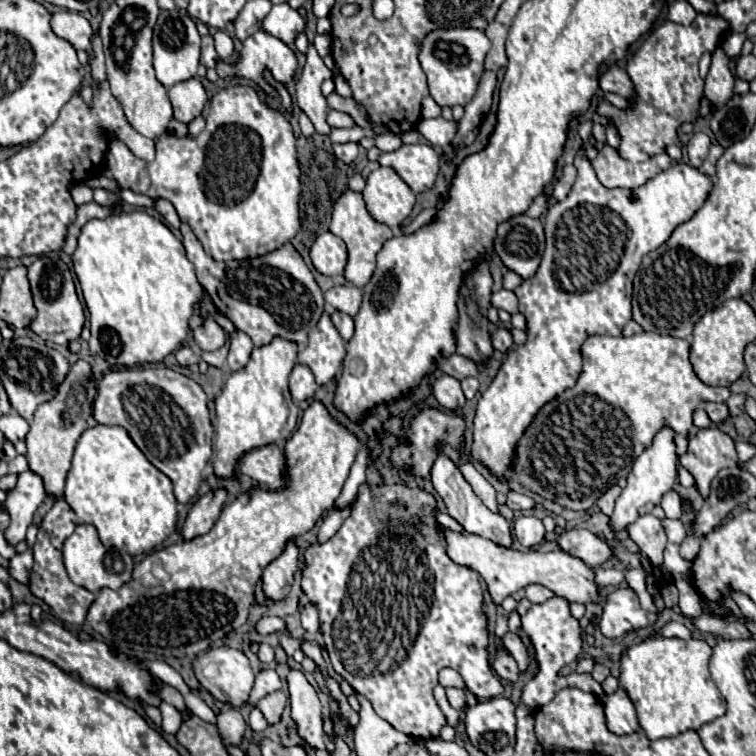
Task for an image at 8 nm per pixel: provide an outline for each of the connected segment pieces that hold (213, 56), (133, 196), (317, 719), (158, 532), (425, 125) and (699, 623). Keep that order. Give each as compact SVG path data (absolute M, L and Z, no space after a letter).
M202 36L202 64L206 68L214 68L218 62L218 54L214 50L212 36Z
M118 186L118 192L120 192L120 196L126 198L126 202L132 204L132 206L140 206L140 208L152 206L152 200L150 200L148 196L144 196L144 194L136 194L136 192L132 192L132 190L128 190L128 188L122 188L122 186Z
M290 670L288 688L290 688L290 716L296 722L298 736L304 740L308 748L324 748L322 706L314 688L298 670Z
M94 426L88 428L74 450L72 468L68 472L64 487L64 500L76 514L76 524L92 524L98 530L98 536L104 546L122 550L130 556L150 552L158 548L178 524L178 502L172 494L172 482L166 478L156 466L148 462L148 458L136 448L132 438L120 426Z
M430 118L430 120L420 120L418 124L418 132L432 144L438 148L444 148L452 142L452 138L456 136L456 128L458 124L454 120L444 120L444 118Z
M700 614L698 618L688 618L688 620L696 630L708 632L712 636L742 638L742 640L750 640L752 638L750 630L740 622L726 622L726 620L720 620L716 616L710 616L710 614Z

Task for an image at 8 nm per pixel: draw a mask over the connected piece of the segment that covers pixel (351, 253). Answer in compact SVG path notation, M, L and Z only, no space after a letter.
M346 190L334 204L334 210L332 210L332 220L330 220L330 232L338 238L344 240L346 248L348 248L348 264L344 268L344 278L346 282L354 284L356 288L362 288L370 276L374 274L374 266L376 266L376 254L378 250L382 248L382 244L386 240L390 240L394 234L392 230L382 224L382 222L376 222L370 212L366 210L366 202L362 198L362 194L358 192L352 192L352 190Z

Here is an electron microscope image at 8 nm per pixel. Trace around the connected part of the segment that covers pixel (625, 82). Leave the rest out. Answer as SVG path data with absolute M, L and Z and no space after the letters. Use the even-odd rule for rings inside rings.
M612 66L606 74L602 74L600 88L604 92L614 92L614 94L628 98L628 100L634 98L634 84L632 84L630 76L624 70L620 70L618 66Z

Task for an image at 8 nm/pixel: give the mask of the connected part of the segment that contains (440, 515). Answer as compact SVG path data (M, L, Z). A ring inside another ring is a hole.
M438 511L436 513L436 518L439 524L442 524L444 528L448 528L448 530L452 530L452 532L458 532L458 534L468 534L464 528L462 528L462 524L458 524L448 512Z

